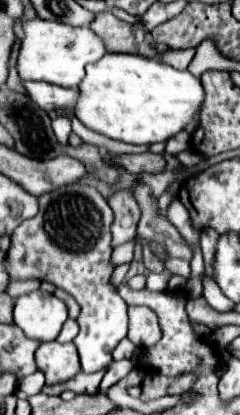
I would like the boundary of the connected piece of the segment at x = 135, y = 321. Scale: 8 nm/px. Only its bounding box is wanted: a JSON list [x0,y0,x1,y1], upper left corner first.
[127,307,161,347]

